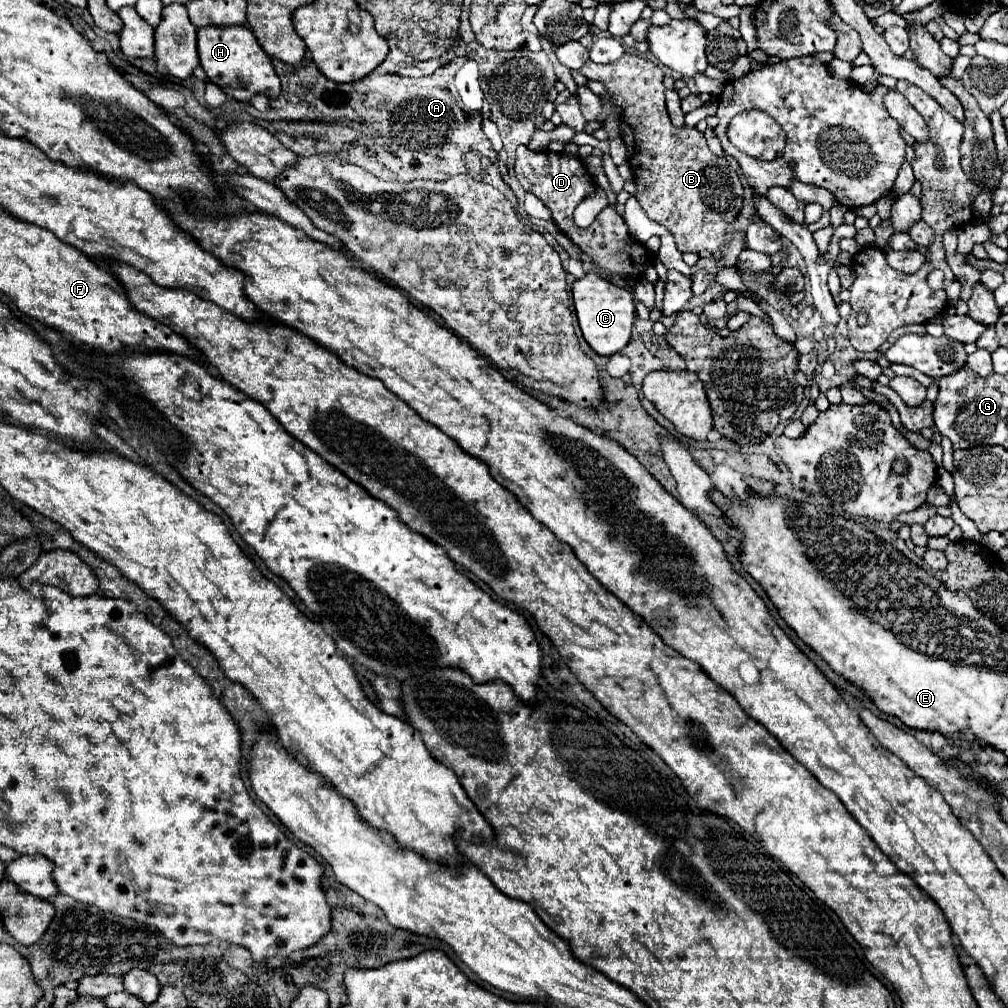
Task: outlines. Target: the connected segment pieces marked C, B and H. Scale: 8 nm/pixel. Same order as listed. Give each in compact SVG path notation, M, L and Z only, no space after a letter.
M590 271L574 283L572 295L574 295L576 313L578 313L578 323L580 323L580 329L582 329L582 335L586 339L586 343L598 355L604 355L604 357L620 353L628 345L632 325L634 325L632 293L624 287L618 287L618 285L610 283L608 279L602 279L594 271Z
M624 53L618 61L606 65L586 61L580 73L586 79L602 81L620 111L620 129L636 181L636 199L644 213L674 235L682 253L700 253L704 249L716 253L724 247L726 233L744 205L742 183L730 163L708 149L702 133L694 127L678 129L672 125L664 103L666 87L660 65Z
M204 27L198 29L198 55L200 65L208 79L220 85L226 95L240 103L250 103L256 95L270 99L280 95L280 79L272 67L268 53L258 45L256 37L248 27Z

